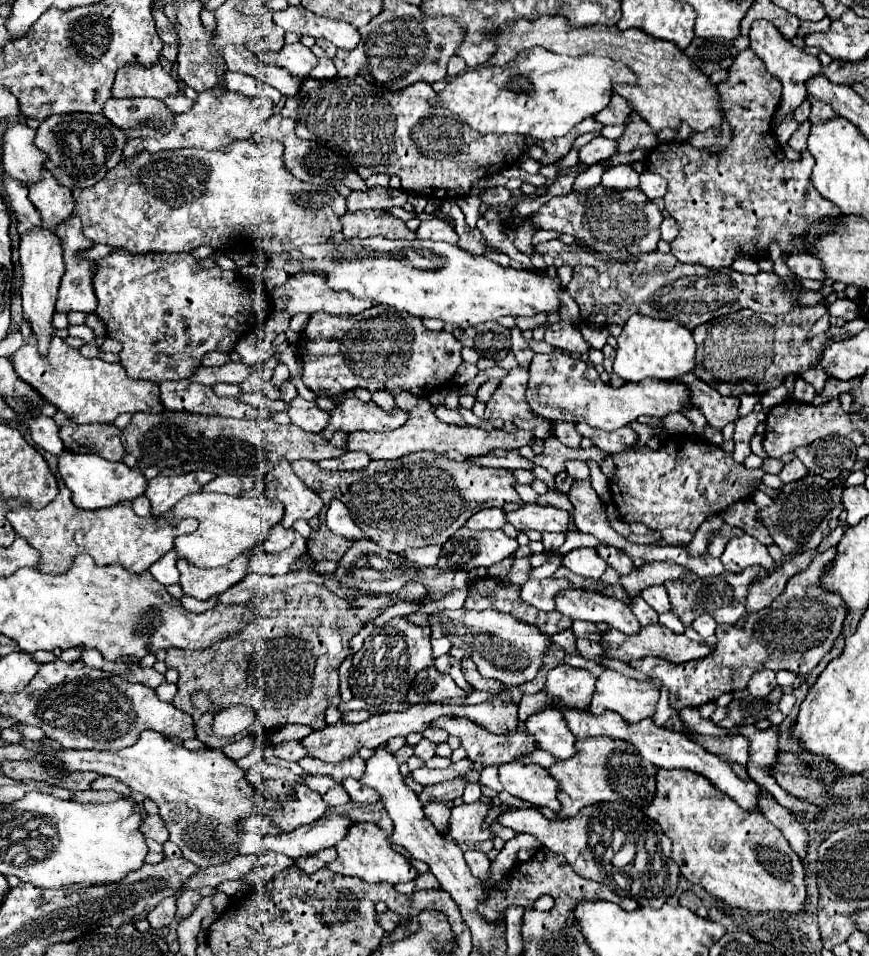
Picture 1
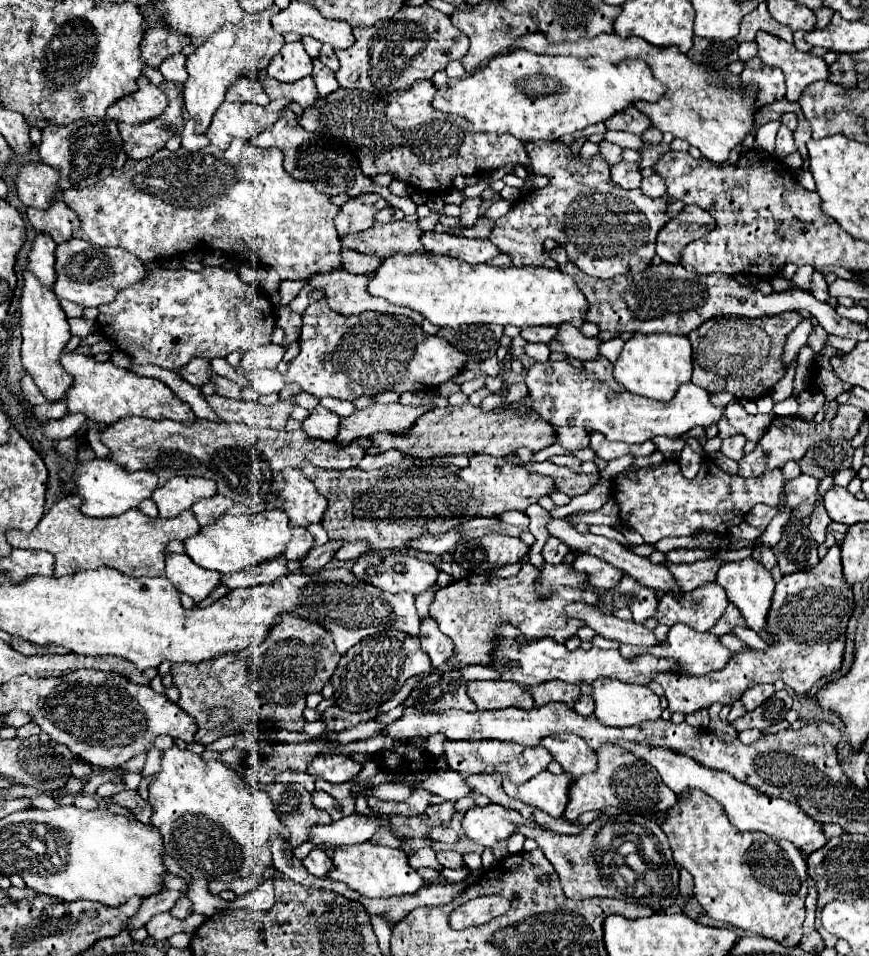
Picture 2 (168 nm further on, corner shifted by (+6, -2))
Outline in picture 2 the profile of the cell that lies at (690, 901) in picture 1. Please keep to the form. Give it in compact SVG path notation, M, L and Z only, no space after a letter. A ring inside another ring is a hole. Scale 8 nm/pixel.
M681 870L681 882L679 882L679 890L681 890L681 896L685 900L691 898L691 892L693 892L693 878L687 870Z

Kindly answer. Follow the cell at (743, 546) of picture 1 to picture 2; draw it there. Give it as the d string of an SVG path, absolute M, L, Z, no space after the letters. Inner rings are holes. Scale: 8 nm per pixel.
M753 558L725 562L723 568L719 568L719 572L717 572L717 584L725 590L729 602L733 602L739 608L747 626L751 630L755 630L761 636L761 640L765 640L767 644L773 644L773 636L771 636L771 632L767 632L767 612L771 608L771 598L773 598L773 590L775 590L771 572L765 570L763 564L755 562Z

